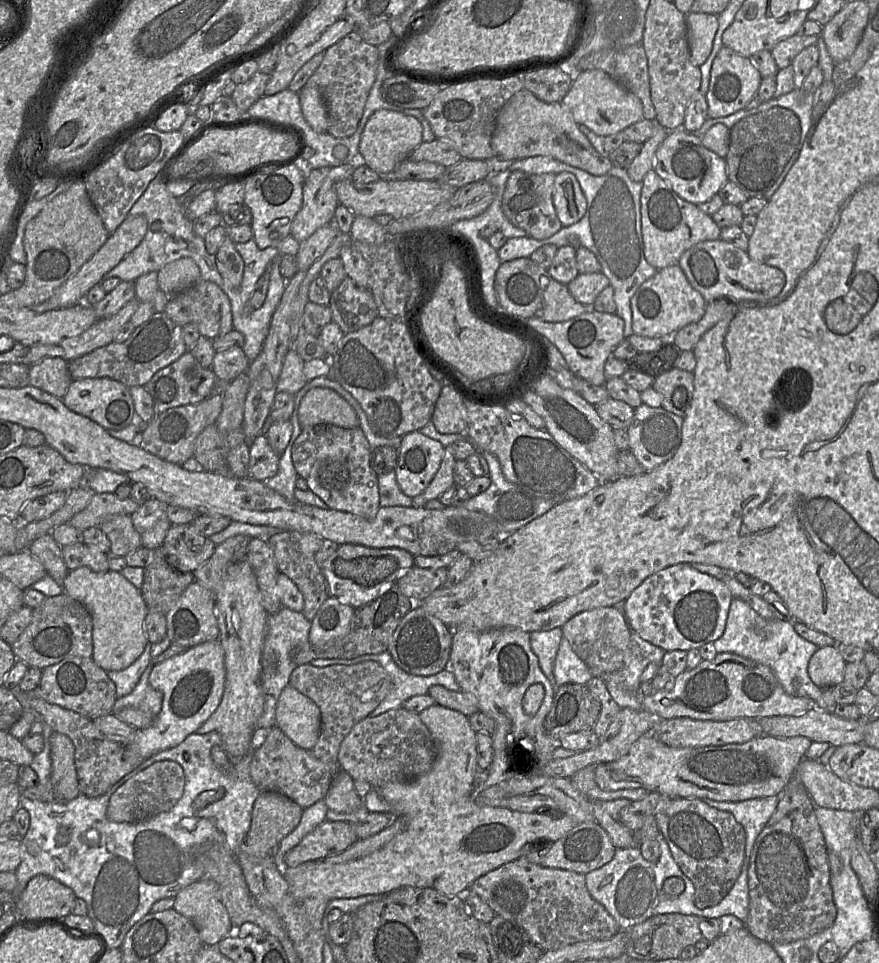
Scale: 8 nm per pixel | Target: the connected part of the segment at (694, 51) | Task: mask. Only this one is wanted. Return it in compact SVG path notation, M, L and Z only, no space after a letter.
M689 12L685 14L690 60L700 67L709 57L718 30L718 15Z

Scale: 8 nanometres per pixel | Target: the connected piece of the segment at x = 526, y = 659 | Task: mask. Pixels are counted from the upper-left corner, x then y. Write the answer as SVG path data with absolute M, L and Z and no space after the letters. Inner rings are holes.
M504 627L478 632L470 629L453 629L452 645L449 657L449 668L453 672L461 691L476 700L479 712L494 720L494 731L491 734L493 760L486 772L485 781L477 781L477 786L490 787L513 778L514 773L505 771L504 762L513 761L518 756L524 756L529 761L529 750L538 747L537 762L543 767L550 760L553 751L559 746L556 740L545 734L543 722L551 709L554 691L551 682L540 669L538 658L530 646L530 634L518 628ZM533 684L541 684L544 697L541 706L534 716L527 715L522 706L527 689Z

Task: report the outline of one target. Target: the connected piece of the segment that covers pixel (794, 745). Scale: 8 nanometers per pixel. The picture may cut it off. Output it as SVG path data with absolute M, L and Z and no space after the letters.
M647 732L639 737L628 752L619 759L597 764L594 779L604 791L642 788L670 797L702 799L721 802L739 802L755 798L778 796L794 776L812 741L804 736L774 737L760 735L745 743L693 748L670 747Z

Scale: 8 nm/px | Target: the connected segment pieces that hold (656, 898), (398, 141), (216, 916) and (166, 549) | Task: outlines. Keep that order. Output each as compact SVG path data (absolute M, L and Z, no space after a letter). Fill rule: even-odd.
M658 835L657 840L660 845L660 857L657 862L646 860L637 846L616 848L610 862L585 875L586 887L590 895L615 919L620 930L627 930L659 914L678 913L699 916L700 911L703 917L703 911L708 910L696 907L692 881L674 861L664 837ZM669 877L681 878L685 883L684 891L676 897L670 897L663 890L663 883Z
M379 109L370 116L364 127L359 152L369 168L379 175L391 175L396 167L408 159L423 142L422 133L422 125L415 117L399 111Z
M200 879L180 890L174 897L173 908L195 925L204 945L217 947L232 929L230 917L221 900L220 887L213 880Z
M192 523L171 525L165 536L161 549L167 562L180 572L194 572L213 554L216 544L209 537L199 533Z

